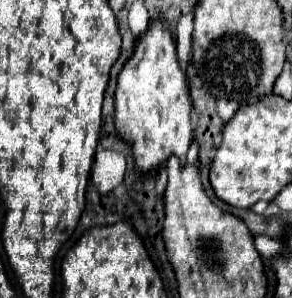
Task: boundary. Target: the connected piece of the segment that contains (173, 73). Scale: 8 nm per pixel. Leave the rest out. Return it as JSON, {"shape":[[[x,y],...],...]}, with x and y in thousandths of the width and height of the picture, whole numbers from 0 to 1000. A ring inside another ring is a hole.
{"shape":[[[531,60],[462,141],[449,195],[408,242],[394,302],[394,423],[408,456],[455,483],[455,523],[476,570],[531,570],[572,544],[586,517],[634,544],[661,463],[654,369],[647,289],[606,195],[592,107],[558,60]]]}

